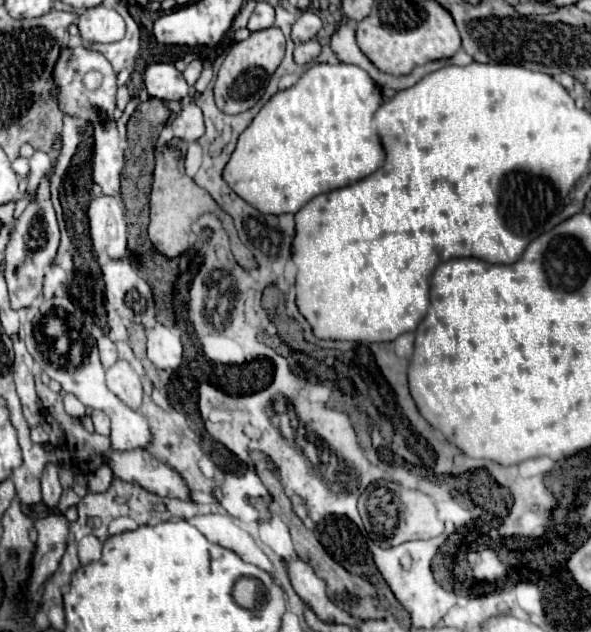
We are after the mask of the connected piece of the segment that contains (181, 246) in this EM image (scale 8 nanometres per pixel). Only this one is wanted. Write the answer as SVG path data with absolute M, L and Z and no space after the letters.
M177 139L155 149L157 163L155 163L155 171L153 171L151 223L149 223L149 239L151 239L151 243L165 257L179 257L187 249L187 233L189 233L191 223L201 215L201 211L205 207L207 213L215 213L221 219L221 223L223 223L223 227L225 227L225 231L227 231L227 235L231 239L231 249L233 249L233 255L235 255L237 263L241 267L245 267L245 269L255 269L257 261L251 255L251 251L247 251L247 247L243 247L243 243L239 241L237 231L233 227L233 219L211 199L211 195L207 195L207 191L203 191L203 187L199 187L191 177L185 175L185 171L183 171L183 159L185 159L183 149L185 149L185 143L181 143Z

